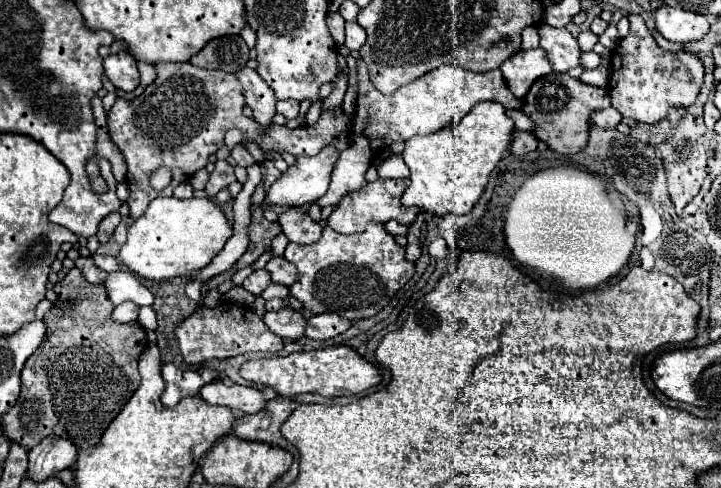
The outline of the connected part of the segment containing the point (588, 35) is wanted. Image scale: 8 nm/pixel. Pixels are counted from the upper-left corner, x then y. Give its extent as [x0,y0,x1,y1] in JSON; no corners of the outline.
[577,32,597,52]

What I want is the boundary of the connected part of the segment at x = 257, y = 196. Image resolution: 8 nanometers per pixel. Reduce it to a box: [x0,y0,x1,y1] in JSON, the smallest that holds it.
[235,164,281,270]

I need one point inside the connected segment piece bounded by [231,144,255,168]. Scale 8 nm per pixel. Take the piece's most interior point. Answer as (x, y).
(243, 158)

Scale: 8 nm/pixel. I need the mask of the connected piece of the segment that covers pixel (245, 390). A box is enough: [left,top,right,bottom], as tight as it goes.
[199,382,265,414]

